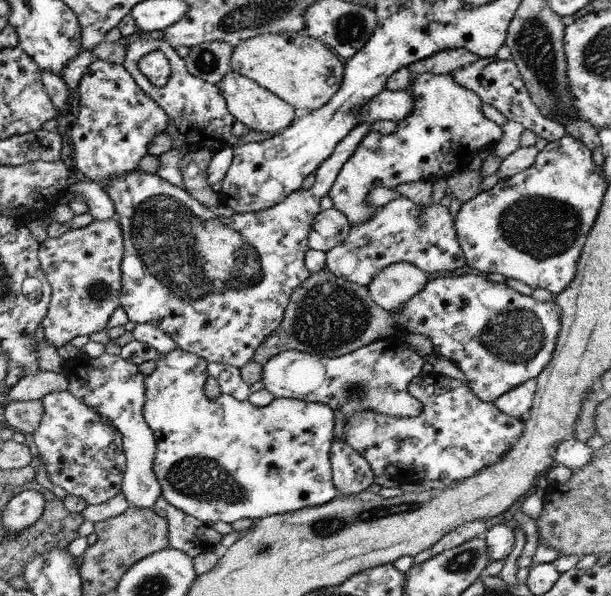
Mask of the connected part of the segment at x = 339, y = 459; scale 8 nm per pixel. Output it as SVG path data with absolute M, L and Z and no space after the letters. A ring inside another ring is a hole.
M332 439L328 457L331 480L339 495L363 492L372 483L373 473L367 461L344 440Z

